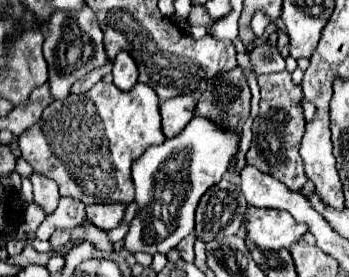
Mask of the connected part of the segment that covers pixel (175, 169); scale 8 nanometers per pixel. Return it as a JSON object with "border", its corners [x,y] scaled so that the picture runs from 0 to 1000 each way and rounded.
{"border":[[[559,419],[501,498],[456,527],[427,527],[381,592],[387,729],[398,758],[358,852],[358,903],[479,917],[530,852],[553,838],[559,751],[576,708],[622,664],[656,614],[685,527],[685,484],[656,462],[628,462],[582,419]]]}

